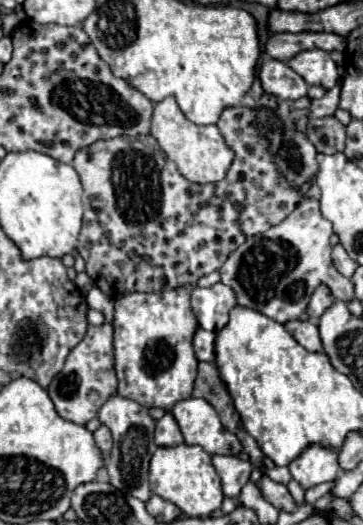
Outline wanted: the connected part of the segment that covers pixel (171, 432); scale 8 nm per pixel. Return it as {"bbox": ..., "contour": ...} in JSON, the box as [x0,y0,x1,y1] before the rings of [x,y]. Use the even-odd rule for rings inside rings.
{"bbox":[155,412,183,446],"contour":[[[165,412],[165,416],[157,420],[157,424],[155,424],[155,444],[157,446],[183,444],[181,430],[179,430],[179,426],[177,426],[171,412]]]}

